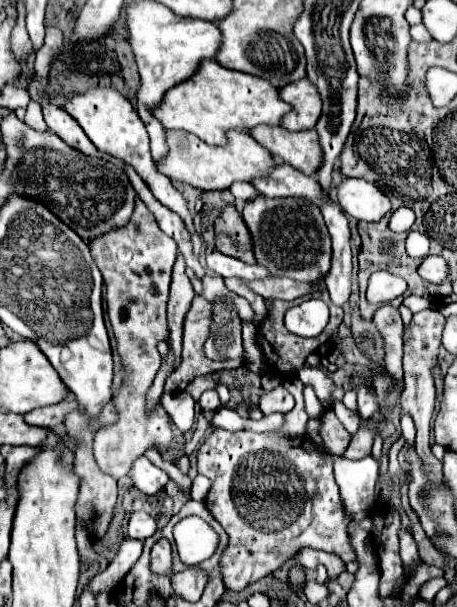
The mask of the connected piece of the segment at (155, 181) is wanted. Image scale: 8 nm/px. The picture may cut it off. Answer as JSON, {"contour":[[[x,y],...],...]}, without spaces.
{"contour":[[[97,87],[95,91],[87,91],[83,95],[73,95],[63,107],[81,125],[85,135],[91,139],[91,143],[99,151],[105,151],[105,153],[125,161],[127,165],[131,165],[137,171],[137,175],[145,181],[145,185],[151,189],[155,199],[183,217],[183,221],[185,221],[185,225],[187,225],[187,229],[191,231],[191,237],[193,237],[193,253],[199,255],[201,249],[203,249],[203,239],[197,235],[197,231],[193,227],[193,219],[189,215],[187,203],[181,197],[181,193],[173,187],[169,177],[165,177],[163,173],[157,171],[157,167],[155,167],[155,163],[151,159],[151,153],[149,153],[147,131],[143,127],[143,121],[137,115],[135,105],[129,99],[125,99],[123,95],[119,95],[119,91],[115,91],[115,89],[99,89]]]}

